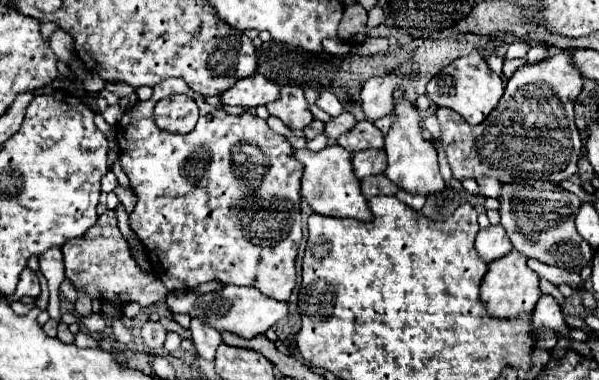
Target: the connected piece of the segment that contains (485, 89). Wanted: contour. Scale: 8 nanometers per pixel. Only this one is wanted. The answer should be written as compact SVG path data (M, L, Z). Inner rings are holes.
M474 51L470 55L464 55L452 61L440 73L436 73L426 85L426 95L438 107L448 107L460 113L470 125L480 125L490 115L490 111L496 107L500 97L504 95L504 81L502 77L492 73L484 57Z

